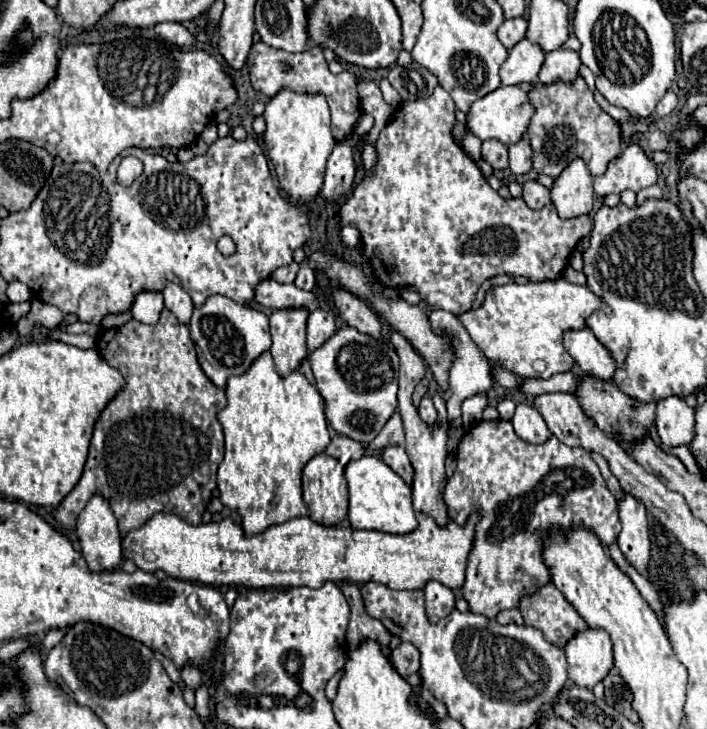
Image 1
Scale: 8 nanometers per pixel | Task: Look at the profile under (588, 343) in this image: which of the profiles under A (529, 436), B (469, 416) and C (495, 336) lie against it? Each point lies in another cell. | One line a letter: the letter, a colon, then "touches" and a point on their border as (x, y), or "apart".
A: apart
B: apart
C: touches (563, 343)

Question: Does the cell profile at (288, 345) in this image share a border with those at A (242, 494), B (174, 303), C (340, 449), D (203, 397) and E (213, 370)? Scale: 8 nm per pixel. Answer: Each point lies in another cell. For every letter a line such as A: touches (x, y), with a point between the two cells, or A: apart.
A: touches (279, 374)
B: apart
C: apart
D: apart
E: touches (269, 331)

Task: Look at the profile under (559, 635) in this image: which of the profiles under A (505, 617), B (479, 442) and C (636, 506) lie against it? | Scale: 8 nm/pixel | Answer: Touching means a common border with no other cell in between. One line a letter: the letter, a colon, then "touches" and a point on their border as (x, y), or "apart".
A: touches (521, 614)
B: touches (532, 594)
C: apart

